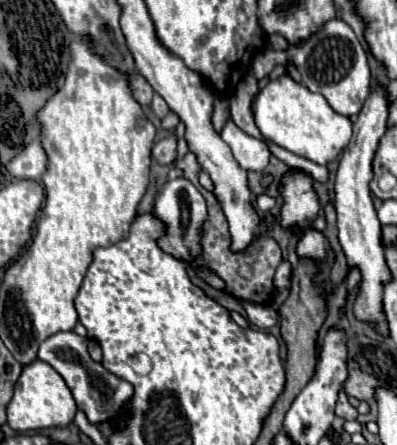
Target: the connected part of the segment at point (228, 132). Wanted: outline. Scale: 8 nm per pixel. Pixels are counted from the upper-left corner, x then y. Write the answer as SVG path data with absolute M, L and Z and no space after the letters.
M228 119L220 131L220 137L230 145L234 159L246 171L264 171L270 159L270 151L264 141L246 135L236 127L232 119Z

